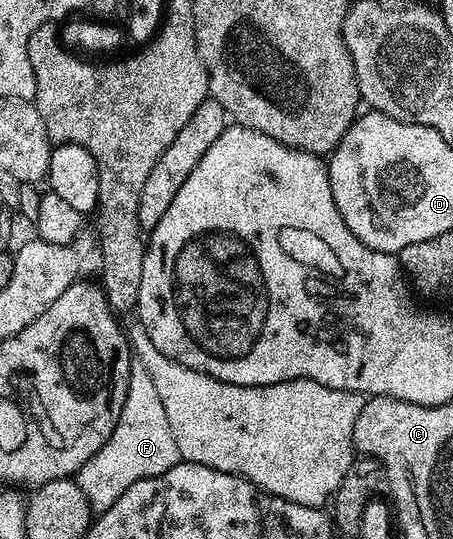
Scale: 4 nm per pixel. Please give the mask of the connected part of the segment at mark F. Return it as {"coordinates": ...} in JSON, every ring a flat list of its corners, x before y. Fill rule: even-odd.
{"coordinates":[[133,361,126,404,122,404,122,416,118,416,118,424,114,424,110,440,106,440,106,444,102,444,102,448,98,448,98,452,94,452,94,456,82,464,82,468,74,475,74,481,78,488,82,488,93,515,99,516,114,508,114,500,118,500,118,496,122,496,130,484,162,476,162,472,170,472,170,468,181,461,178,444,174,444,174,432,170,432,170,420,166,420,166,411,154,379,140,362]]}

